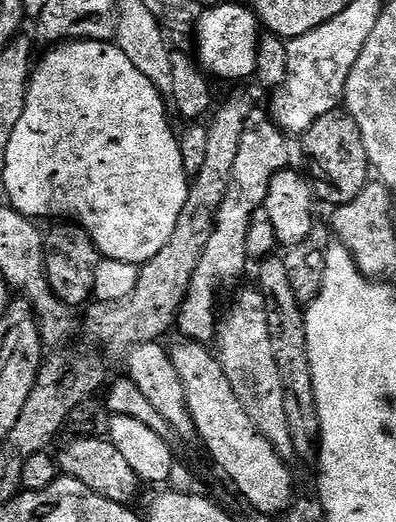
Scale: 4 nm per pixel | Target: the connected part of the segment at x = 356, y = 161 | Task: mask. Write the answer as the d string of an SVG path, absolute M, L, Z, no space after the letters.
M335 110L312 122L310 129L304 133L304 145L307 157L311 161L314 159L319 170L334 183L334 189L328 192L329 198L351 200L365 190L372 176L372 165L362 141L362 131L349 112Z

